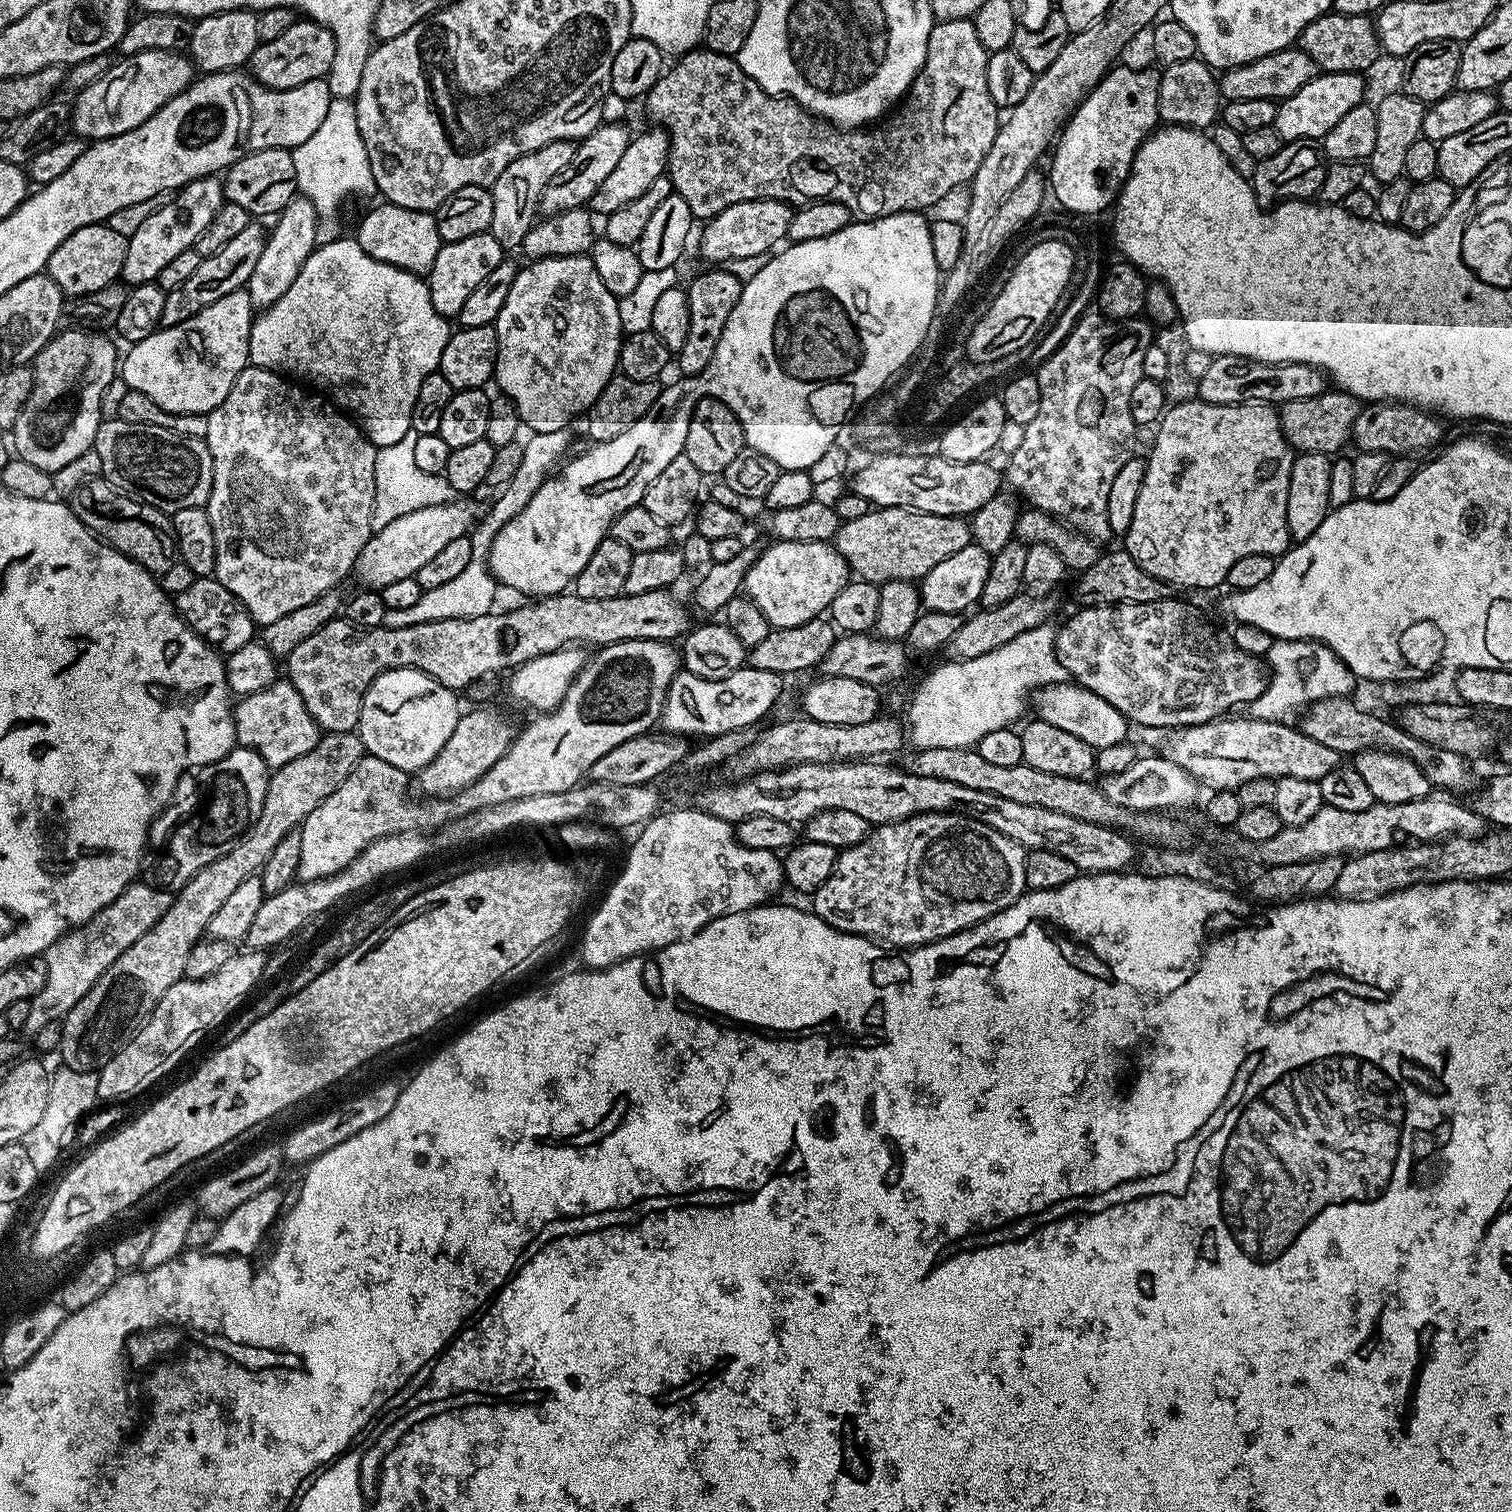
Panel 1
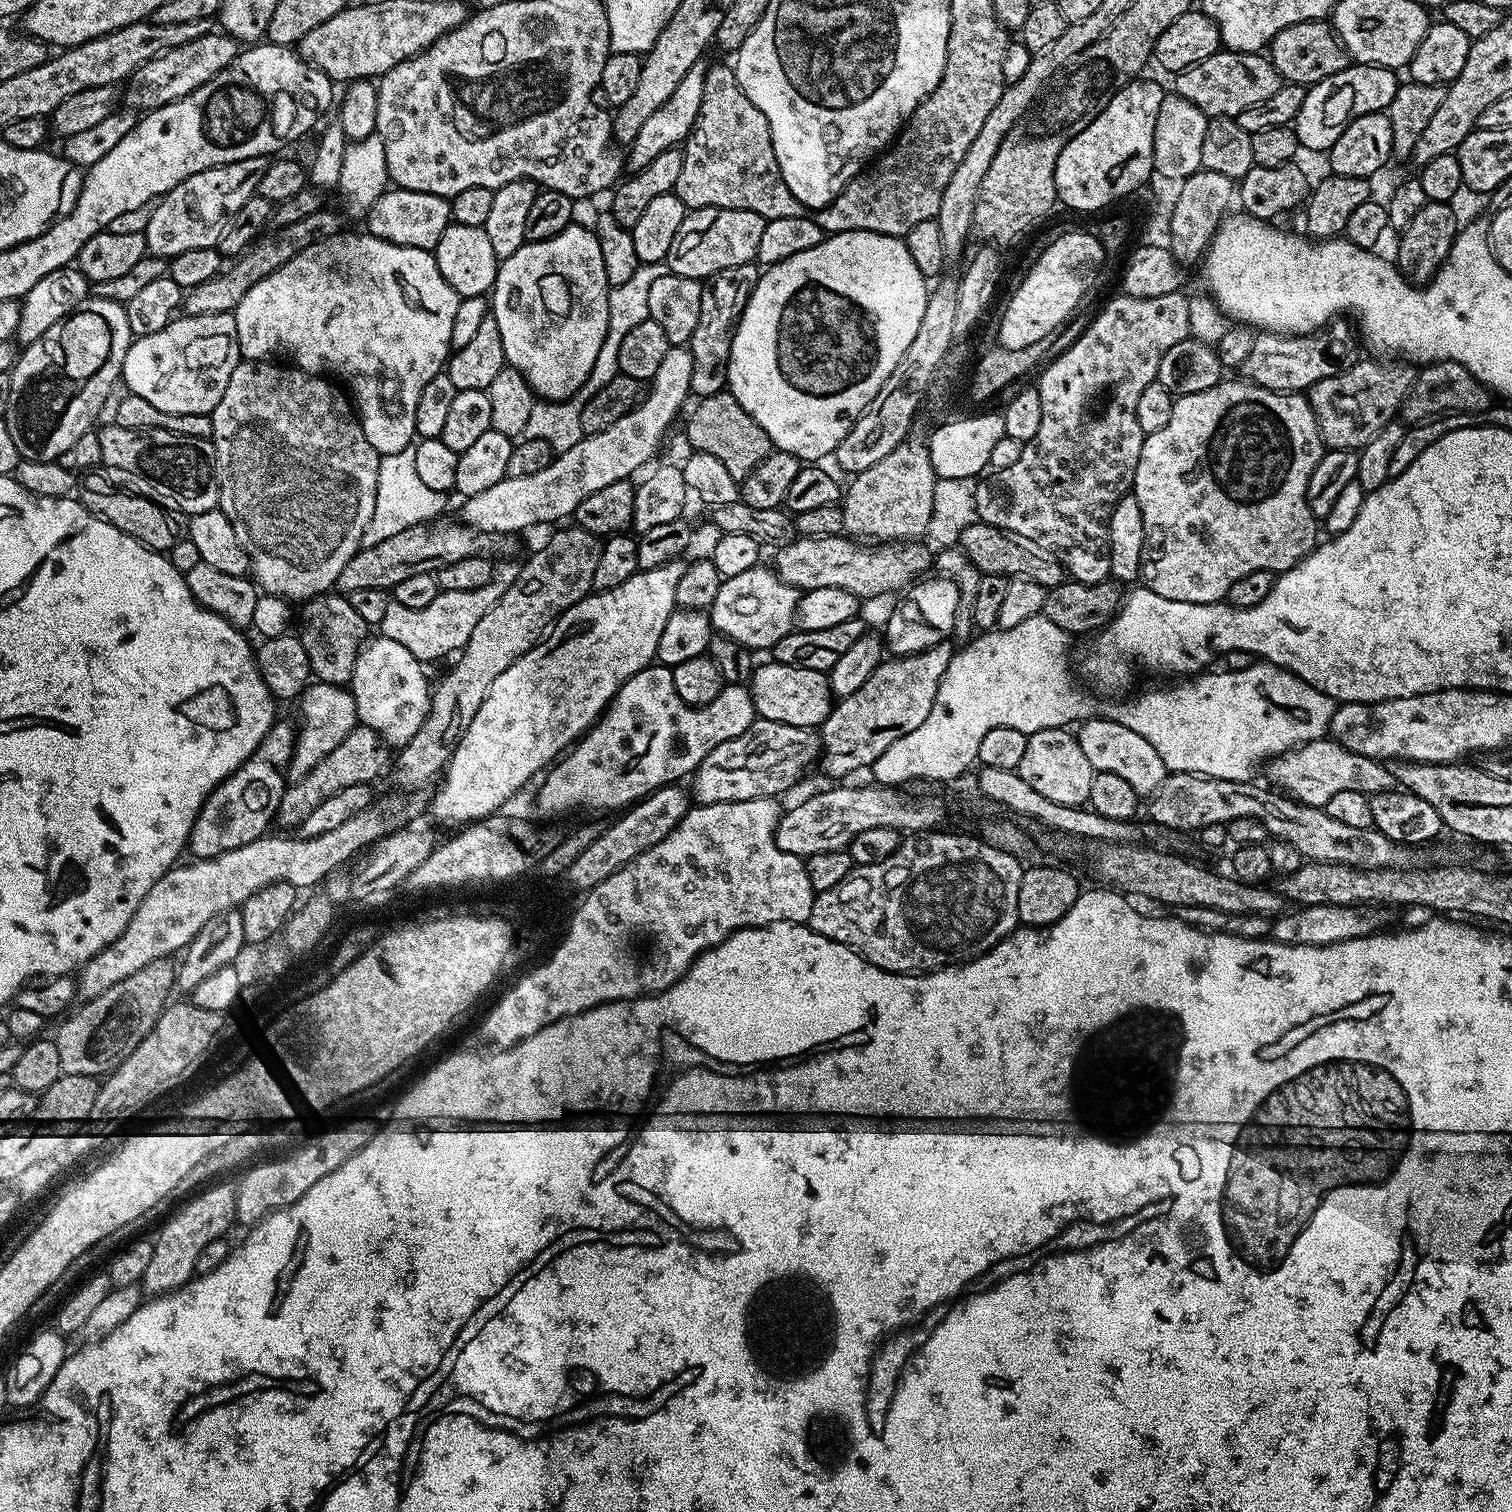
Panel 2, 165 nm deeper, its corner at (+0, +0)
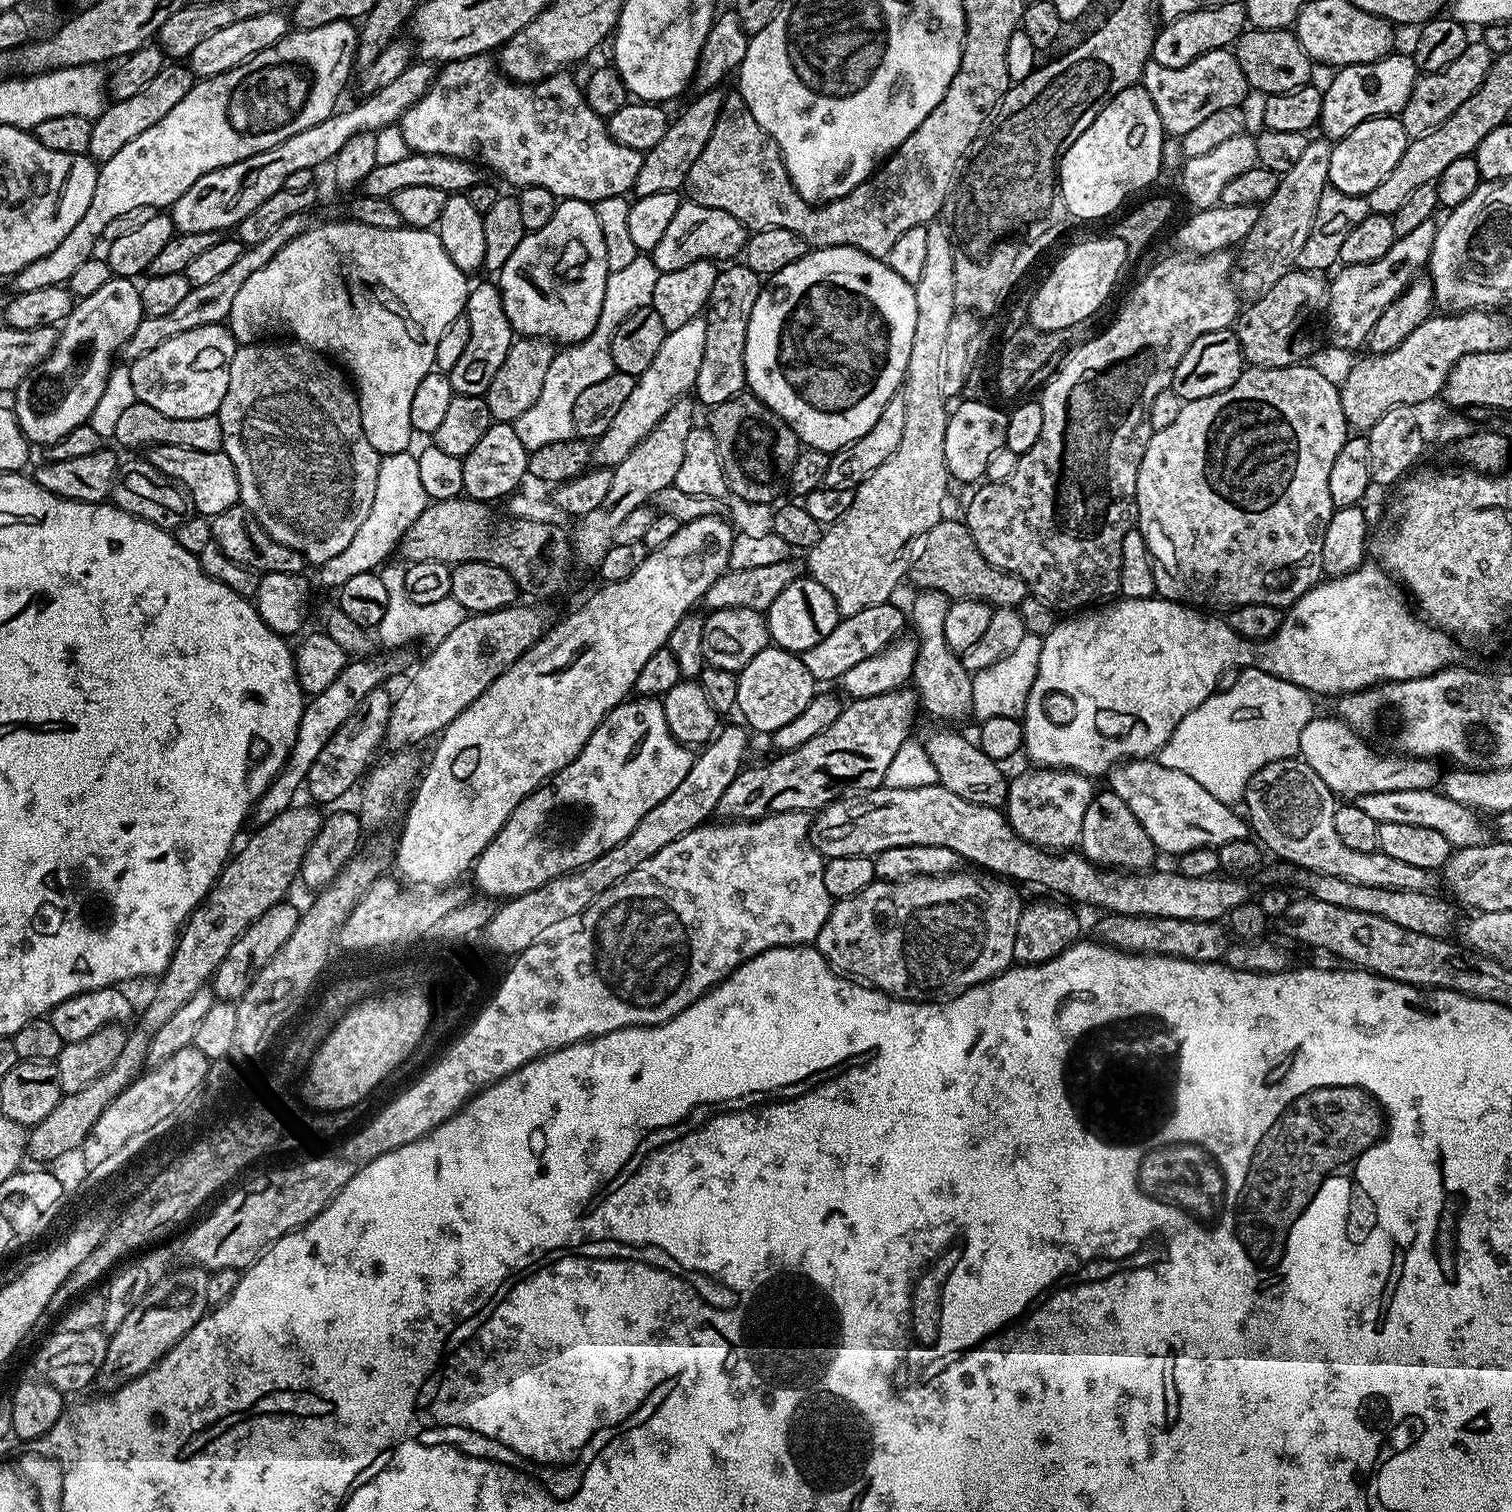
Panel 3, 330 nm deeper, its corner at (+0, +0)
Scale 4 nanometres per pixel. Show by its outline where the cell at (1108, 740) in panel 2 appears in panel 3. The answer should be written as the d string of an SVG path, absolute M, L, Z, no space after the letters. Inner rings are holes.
M1145 758L1129 760L1113 767L1110 773L1110 791L1118 794L1130 810L1134 810L1134 818L1142 822L1142 830L1150 834L1161 853L1176 852L1183 854L1199 848L1220 849L1226 842L1247 840L1250 828L1245 817L1236 813L1231 804L1223 804L1206 786L1194 782L1190 774L1182 774L1182 770L1170 770L1160 764L1159 759Z

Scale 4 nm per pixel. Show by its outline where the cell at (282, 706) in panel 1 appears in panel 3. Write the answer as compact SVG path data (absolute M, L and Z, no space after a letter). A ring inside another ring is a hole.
M381 686L370 690L370 694L362 698L360 708L350 718L346 718L342 726L338 726L334 738L330 738L326 746L322 746L322 754L314 758L314 766L310 766L306 781L306 792L317 800L317 805L332 804L335 800L342 799L352 787L355 789L361 783L362 777L373 763L372 755L375 754L376 747L385 741L384 734L392 709L393 697L390 692L388 696L386 689L387 687Z

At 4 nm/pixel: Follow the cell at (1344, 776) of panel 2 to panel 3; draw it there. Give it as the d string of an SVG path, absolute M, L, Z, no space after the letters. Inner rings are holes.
M1431 788L1366 794L1355 797L1354 804L1360 807L1363 813L1370 814L1378 825L1386 822L1404 822L1406 826L1424 826L1426 830L1438 830L1438 834L1443 834L1453 849L1478 846L1489 839L1483 822L1479 820L1481 817L1473 809L1450 802L1442 792Z

